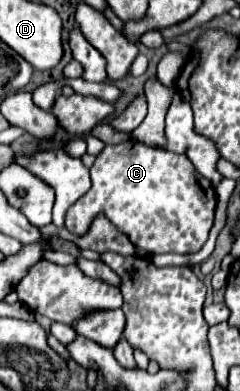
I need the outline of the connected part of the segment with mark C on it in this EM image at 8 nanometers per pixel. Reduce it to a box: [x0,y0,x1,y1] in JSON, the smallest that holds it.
[65,138,217,254]

